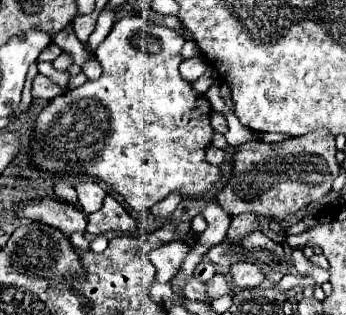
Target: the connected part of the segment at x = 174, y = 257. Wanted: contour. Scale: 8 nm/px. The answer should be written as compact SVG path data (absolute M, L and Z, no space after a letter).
M172 241L172 243L164 243L160 249L154 249L148 253L148 259L154 263L154 267L158 271L160 283L168 283L172 279L172 275L176 275L176 271L180 269L188 251L190 251L190 247L186 247L178 241Z

